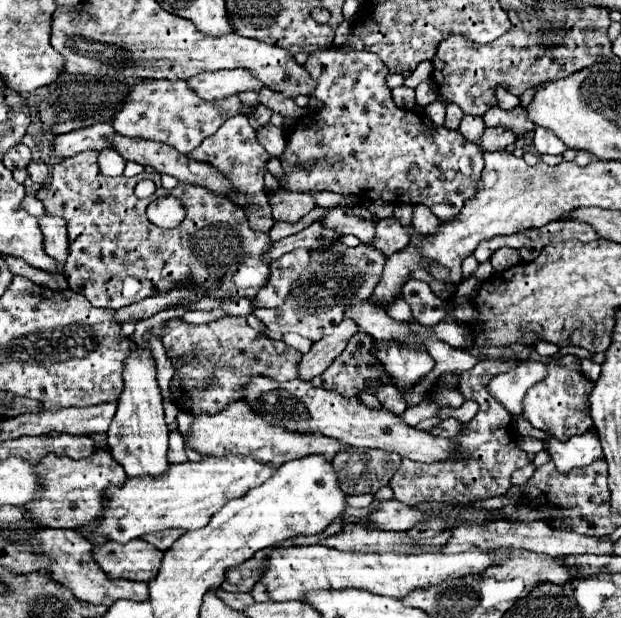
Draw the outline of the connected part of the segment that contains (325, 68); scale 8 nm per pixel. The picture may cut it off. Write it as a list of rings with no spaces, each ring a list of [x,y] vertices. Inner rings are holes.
[[[340,49],[316,51],[308,57],[304,69],[318,81],[314,97],[322,99],[326,107],[306,125],[288,133],[280,159],[285,171],[280,181],[286,189],[368,195],[368,199],[380,199],[384,193],[388,203],[412,197],[412,205],[428,205],[440,221],[454,219],[464,201],[476,195],[484,169],[482,149],[466,141],[458,131],[436,127],[424,113],[396,107],[386,85],[388,67],[378,55]],[[296,163],[311,167],[293,169]]]

